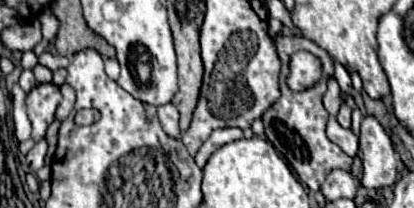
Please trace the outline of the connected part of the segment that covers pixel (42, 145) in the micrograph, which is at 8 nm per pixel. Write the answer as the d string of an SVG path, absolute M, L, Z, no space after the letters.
M39 140L27 154L27 164L31 170L39 170L43 166L43 160L45 160L45 154L47 154L47 142L45 140Z

